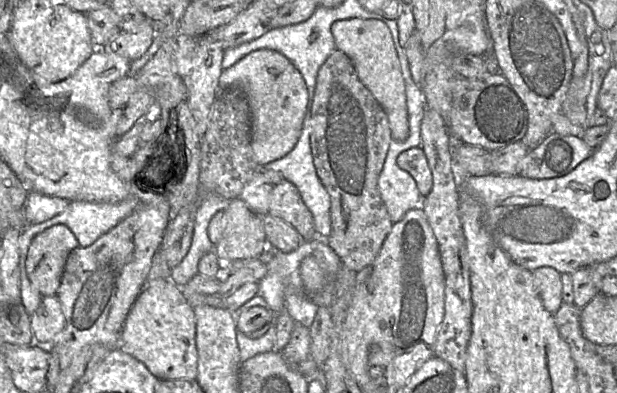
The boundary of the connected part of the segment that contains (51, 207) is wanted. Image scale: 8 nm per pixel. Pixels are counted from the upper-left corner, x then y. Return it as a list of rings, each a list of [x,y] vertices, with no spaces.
[[[31,189],[28,191],[29,194],[22,209],[27,225],[46,221],[62,213],[70,203],[60,197],[48,196]]]

